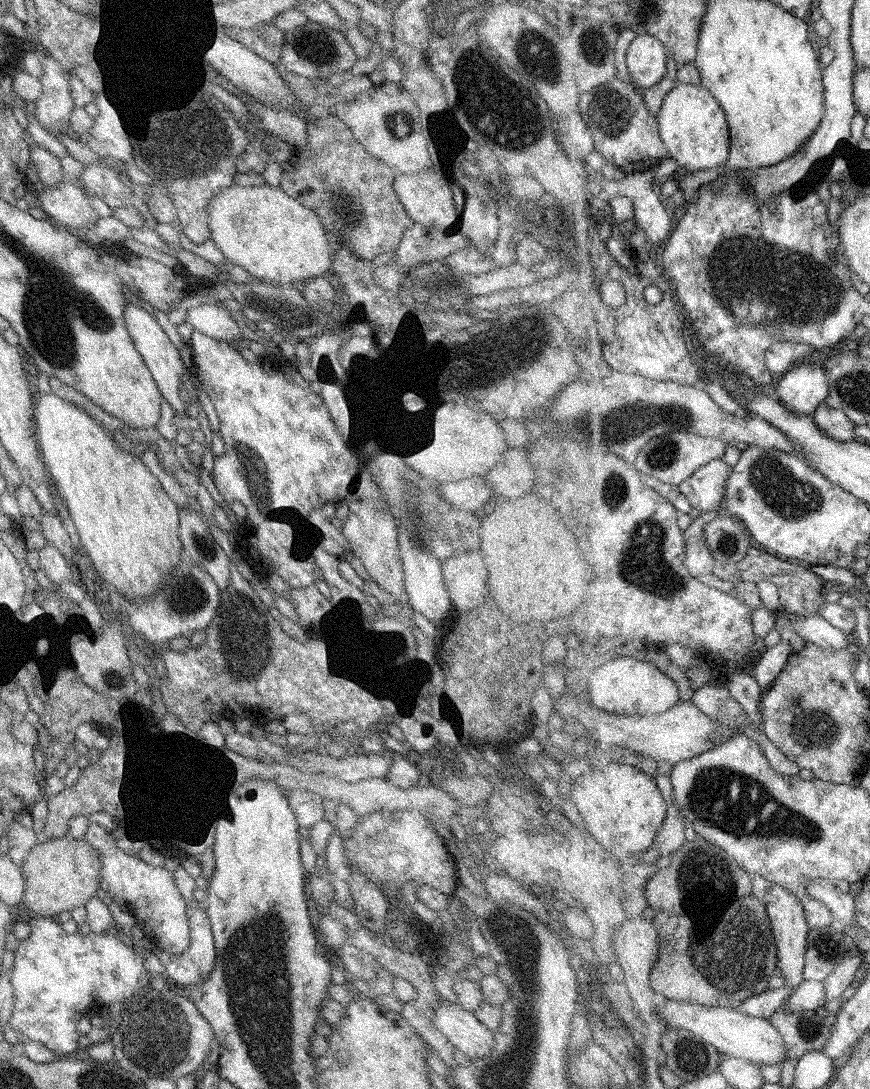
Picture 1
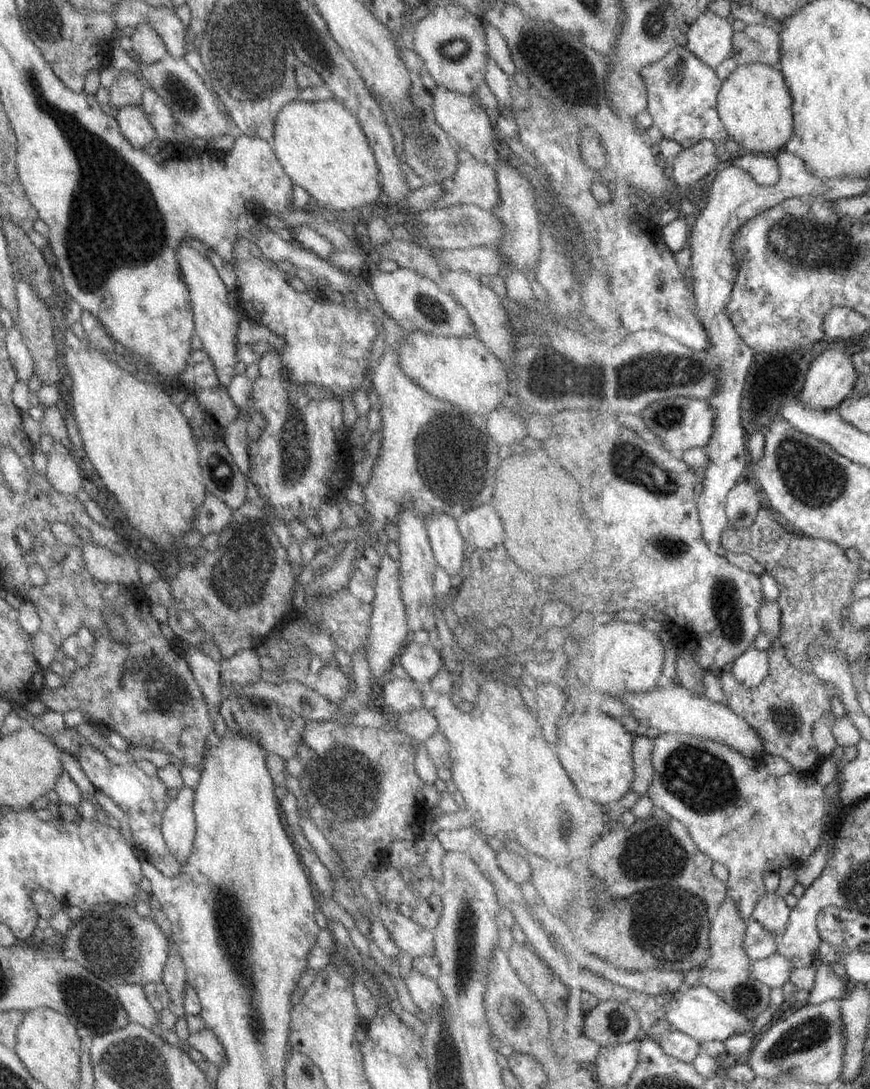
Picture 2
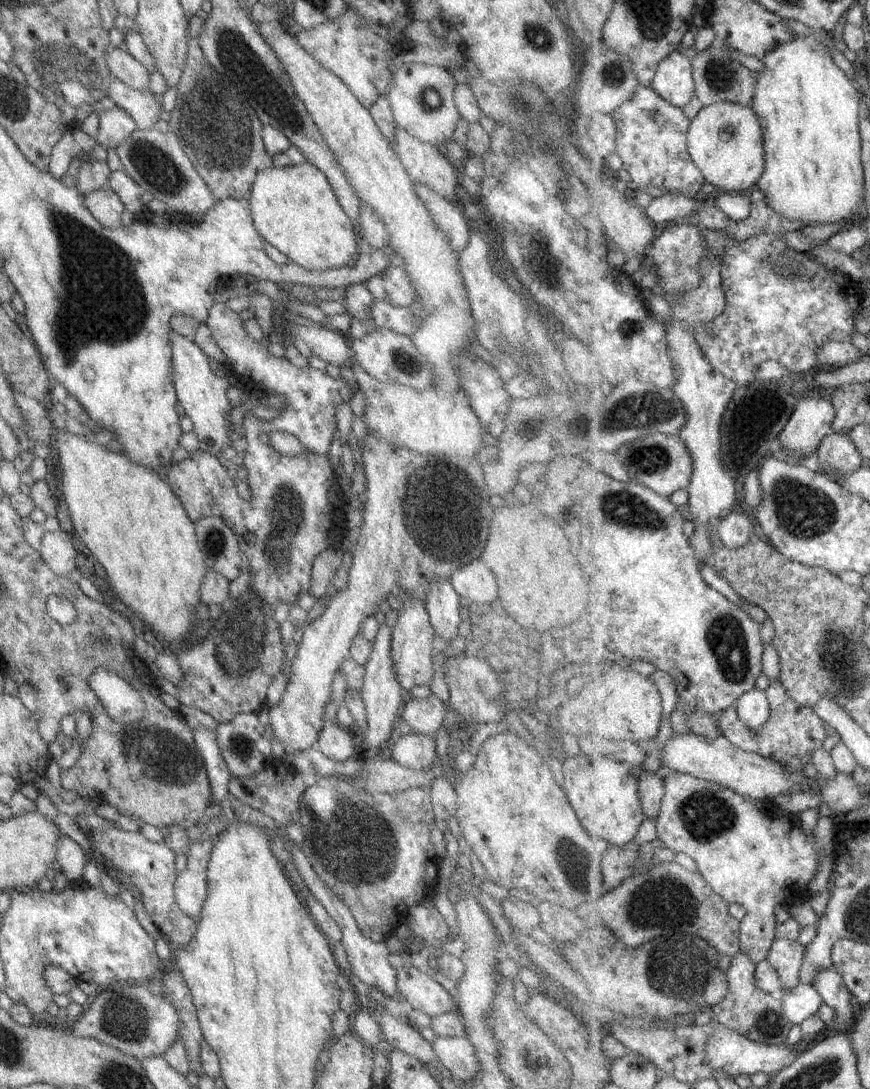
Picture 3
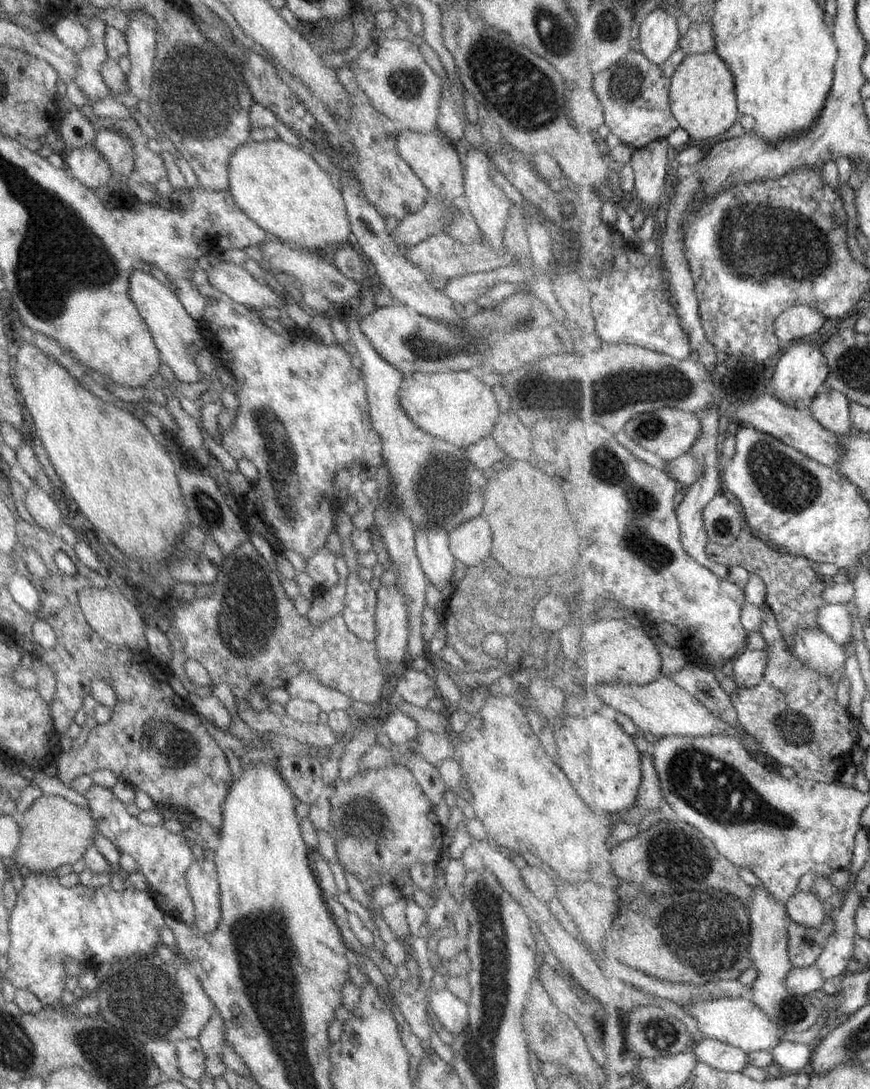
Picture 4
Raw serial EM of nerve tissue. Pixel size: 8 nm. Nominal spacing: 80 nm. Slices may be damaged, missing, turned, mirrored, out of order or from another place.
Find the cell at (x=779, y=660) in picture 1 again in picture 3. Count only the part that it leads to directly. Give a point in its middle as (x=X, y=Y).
(x=755, y=709)

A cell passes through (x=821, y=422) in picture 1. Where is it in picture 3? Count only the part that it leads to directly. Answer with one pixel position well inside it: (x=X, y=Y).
(x=838, y=453)

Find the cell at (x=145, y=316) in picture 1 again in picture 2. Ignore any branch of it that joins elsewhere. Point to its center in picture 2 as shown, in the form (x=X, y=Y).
(x=214, y=323)

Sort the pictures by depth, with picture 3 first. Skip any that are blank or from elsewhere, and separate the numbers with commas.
3, 2, 4, 1

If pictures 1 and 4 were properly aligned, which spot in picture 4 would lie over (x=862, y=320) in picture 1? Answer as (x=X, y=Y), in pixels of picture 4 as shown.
(x=867, y=290)

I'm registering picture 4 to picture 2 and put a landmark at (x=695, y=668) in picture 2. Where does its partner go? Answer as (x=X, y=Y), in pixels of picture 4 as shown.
(x=691, y=672)

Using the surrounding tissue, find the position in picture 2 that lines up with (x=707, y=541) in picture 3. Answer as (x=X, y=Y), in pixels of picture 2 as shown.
(x=716, y=504)

